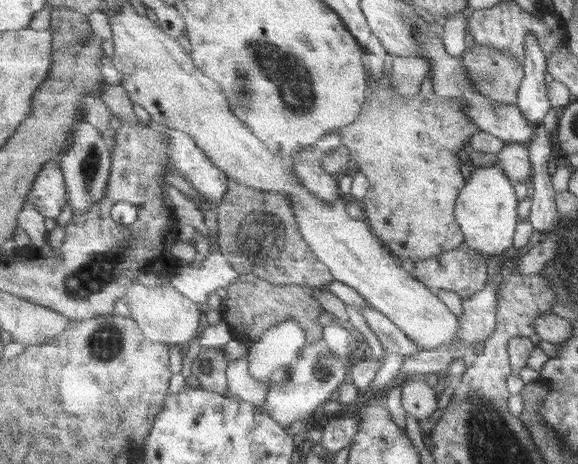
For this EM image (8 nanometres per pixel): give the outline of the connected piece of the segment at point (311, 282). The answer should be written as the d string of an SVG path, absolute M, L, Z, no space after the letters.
M231 180L227 195L216 207L220 247L240 274L255 274L277 285L325 288L336 277L305 239L294 203L284 193L255 189Z

